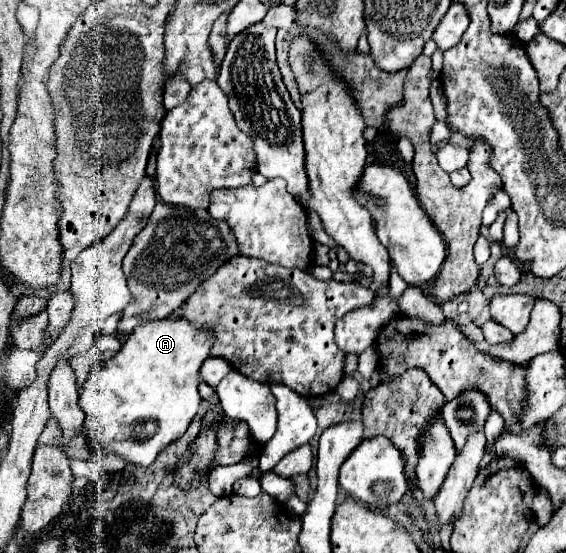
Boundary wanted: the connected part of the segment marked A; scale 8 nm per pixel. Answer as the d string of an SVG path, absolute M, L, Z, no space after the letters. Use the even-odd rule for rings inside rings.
M169 316L167 320L147 320L139 328L135 328L113 358L101 362L97 370L93 368L89 372L79 394L79 406L85 412L83 426L87 430L91 450L101 456L117 454L119 458L135 466L151 466L165 446L179 440L187 432L191 420L197 414L201 402L197 392L197 386L201 382L199 364L203 364L203 360L207 358L209 348L211 334L177 316ZM149 422L155 424L153 430L147 430Z

